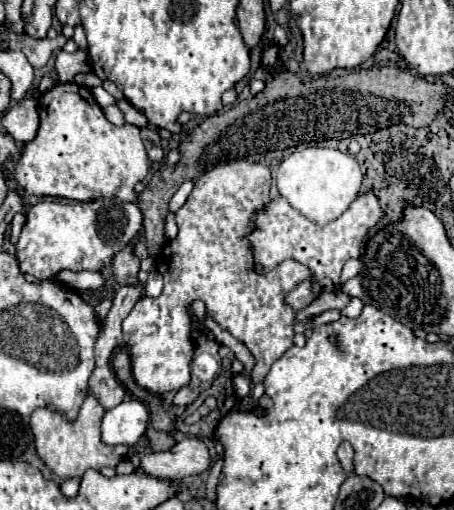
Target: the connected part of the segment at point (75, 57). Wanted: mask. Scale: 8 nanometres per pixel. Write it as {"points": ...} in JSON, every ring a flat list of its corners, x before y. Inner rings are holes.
{"points":[[78,50,74,54,68,52,60,52,56,58,56,72,58,72,58,82,66,84,66,82,76,82,76,74,80,72,90,72,90,64,86,66,86,52]]}

